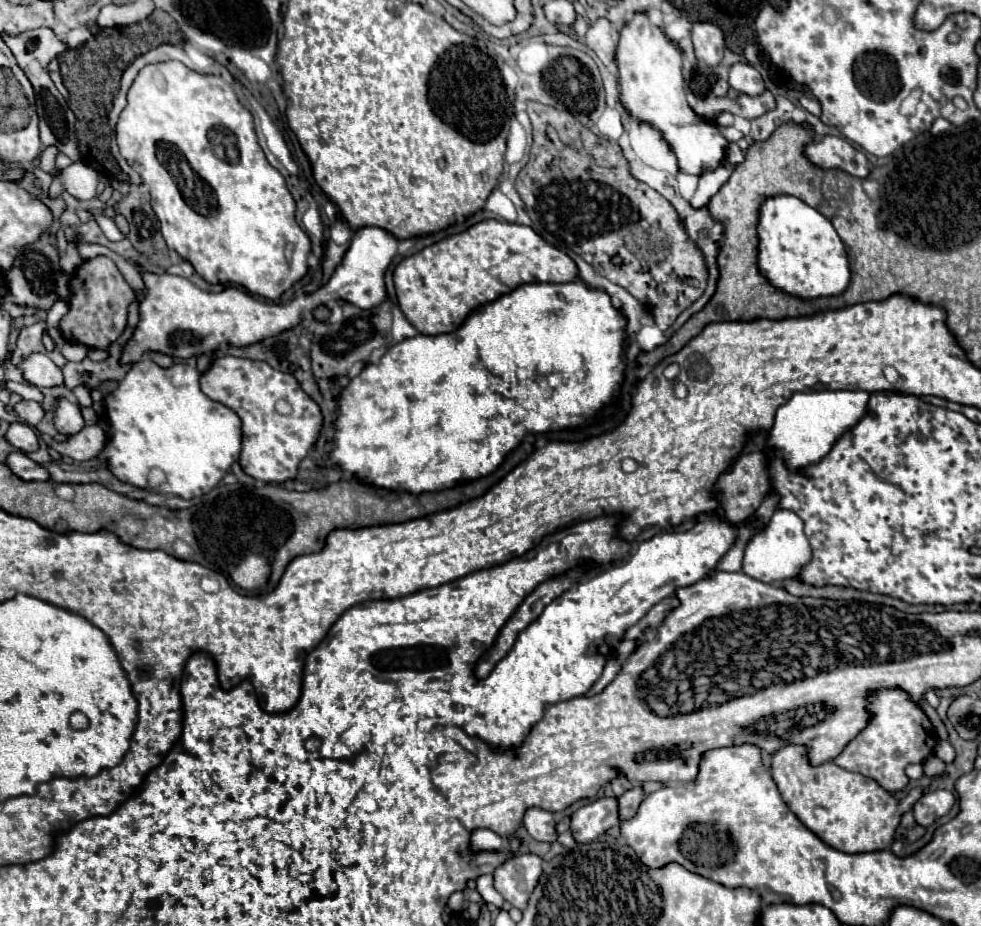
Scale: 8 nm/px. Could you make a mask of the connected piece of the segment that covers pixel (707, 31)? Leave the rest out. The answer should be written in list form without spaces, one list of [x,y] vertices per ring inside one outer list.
[[[694,23],[692,27],[694,55],[708,67],[718,67],[724,53],[724,33],[712,23]]]

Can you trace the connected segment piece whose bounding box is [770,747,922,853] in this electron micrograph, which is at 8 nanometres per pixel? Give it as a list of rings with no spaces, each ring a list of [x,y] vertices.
[[[784,747],[772,757],[772,779],[788,809],[826,845],[842,853],[884,851],[894,843],[900,817],[912,809],[922,789],[910,789],[904,799],[896,799],[866,775],[846,771],[828,761],[820,767],[808,767],[800,747]]]

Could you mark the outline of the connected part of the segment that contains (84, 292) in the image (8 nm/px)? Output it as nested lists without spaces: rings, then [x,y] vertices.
[[[100,255],[83,261],[72,273],[70,291],[70,311],[58,323],[62,337],[70,343],[86,345],[88,349],[108,349],[126,329],[128,305],[138,301],[132,287],[126,283],[115,263]]]

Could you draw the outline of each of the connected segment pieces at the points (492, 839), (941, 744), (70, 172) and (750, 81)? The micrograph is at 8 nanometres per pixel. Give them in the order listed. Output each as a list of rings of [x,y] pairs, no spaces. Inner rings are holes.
[[[474,829],[470,835],[470,851],[472,853],[498,851],[502,845],[504,845],[504,839],[490,829]]]
[[[940,739],[940,741],[936,743],[936,747],[934,747],[934,755],[940,757],[944,763],[952,763],[954,757],[956,757],[954,747],[952,747],[950,741],[946,741],[946,739]]]
[[[72,163],[58,177],[54,177],[48,187],[48,199],[56,199],[62,191],[68,191],[76,199],[92,199],[96,197],[96,187],[98,173],[84,163]]]
[[[736,63],[730,67],[730,79],[728,79],[730,87],[736,89],[740,95],[762,95],[766,91],[764,81],[760,77],[760,73],[748,65],[748,63]]]

